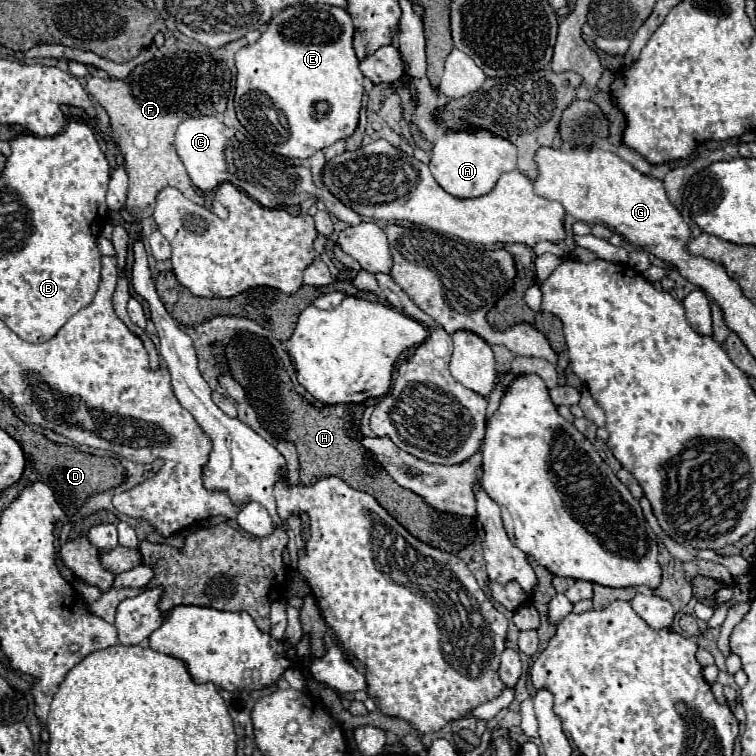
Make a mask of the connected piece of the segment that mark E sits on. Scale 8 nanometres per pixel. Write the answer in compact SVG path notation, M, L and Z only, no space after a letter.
M297 3L291 5L283 11L279 11L269 25L265 27L265 31L261 33L259 41L253 45L245 45L237 51L235 55L235 65L237 65L237 81L235 81L235 111L237 111L237 119L241 121L241 125L259 141L263 141L265 145L269 145L275 153L285 155L285 157L297 157L297 159L307 159L311 155L315 155L315 151L325 149L329 145L333 145L339 139L347 139L357 123L359 123L359 111L361 111L361 101L363 101L363 73L359 71L359 59L355 55L355 47L353 47L353 35L355 35L355 27L353 21L349 17L349 13L345 9L339 7L331 7L331 5L323 5L323 3Z

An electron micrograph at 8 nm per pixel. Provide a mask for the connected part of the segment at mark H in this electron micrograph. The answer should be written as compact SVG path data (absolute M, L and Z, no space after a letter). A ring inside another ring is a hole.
M237 333L235 337L231 337L231 341L227 343L225 347L225 363L227 363L227 369L229 373L233 375L233 379L245 389L247 393L247 401L253 405L253 409L257 411L257 417L261 421L261 425L277 439L285 439L285 441L291 441L295 443L297 447L297 453L299 453L299 463L301 463L301 483L303 485L311 485L315 483L317 479L321 477L329 477L329 475L335 475L335 477L341 477L349 487L353 489L359 489L359 491L365 491L369 495L373 495L383 509L387 509L389 515L393 515L411 535L415 535L419 541L427 543L427 545L433 545L441 551L457 551L457 549L463 549L465 545L473 543L475 539L475 525L473 525L473 519L469 517L459 517L459 515L451 515L451 513L441 513L437 509L433 509L423 497L415 495L413 491L409 489L403 489L401 485L397 485L391 475L383 469L381 463L377 463L375 455L363 447L361 439L363 439L363 433L359 429L361 425L361 417L363 417L363 411L365 411L365 405L363 403L339 403L339 405L325 405L325 409L317 409L315 405L311 405L307 399L303 399L295 389L293 389L293 383L281 363L281 359L275 355L275 349L271 347L271 343L265 339L265 337L259 337L255 333Z

